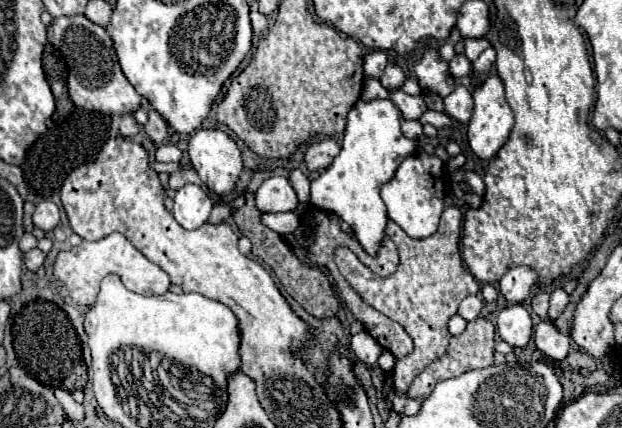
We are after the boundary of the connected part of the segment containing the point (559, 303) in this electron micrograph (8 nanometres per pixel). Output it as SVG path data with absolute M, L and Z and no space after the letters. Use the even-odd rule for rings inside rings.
M557 288L553 294L551 294L551 306L549 306L549 320L555 320L563 310L565 306L569 304L569 294L563 290L563 288Z

